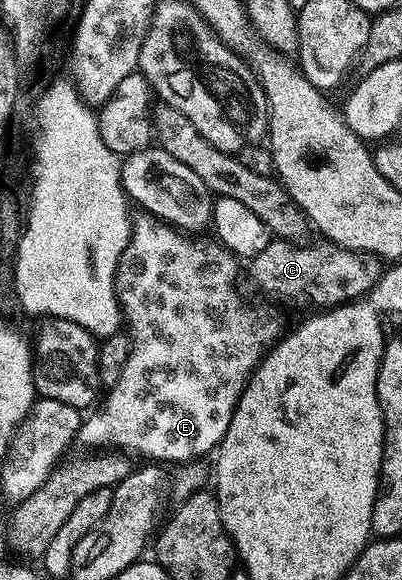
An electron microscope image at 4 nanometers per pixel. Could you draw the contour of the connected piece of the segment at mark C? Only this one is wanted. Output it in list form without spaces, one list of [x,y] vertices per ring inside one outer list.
[[[274,239],[269,243],[266,248],[259,253],[258,256],[251,258],[250,265],[252,265],[252,277],[265,289],[268,293],[277,293],[280,297],[285,297],[288,301],[297,301],[298,304],[304,305],[309,301],[312,305],[317,305],[315,308],[320,311],[327,311],[337,305],[346,305],[349,301],[354,301],[363,298],[365,295],[371,293],[372,288],[380,282],[380,278],[384,276],[386,272],[386,265],[380,257],[375,253],[364,253],[354,249],[347,249],[342,245],[336,245],[335,242],[329,241],[327,239],[316,239],[313,245],[300,245],[304,243],[297,243],[292,239]]]

